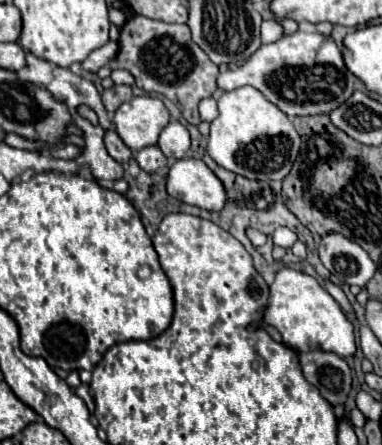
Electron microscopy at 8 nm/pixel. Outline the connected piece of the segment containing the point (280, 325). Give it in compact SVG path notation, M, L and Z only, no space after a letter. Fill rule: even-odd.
M283 268L277 272L275 282L269 286L269 292L271 296L265 308L263 322L275 326L281 332L285 344L299 352L309 352L321 346L321 350L331 350L341 358L355 354L357 346L353 324L343 314L341 306L329 296L325 288L319 286L315 278L293 268Z

